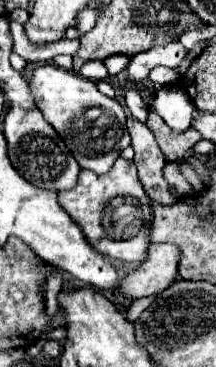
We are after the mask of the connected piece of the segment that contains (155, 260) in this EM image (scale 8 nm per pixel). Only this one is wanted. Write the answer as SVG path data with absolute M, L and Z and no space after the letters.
M152 243L148 259L120 281L126 297L146 297L170 287L178 277L180 249L170 243Z

